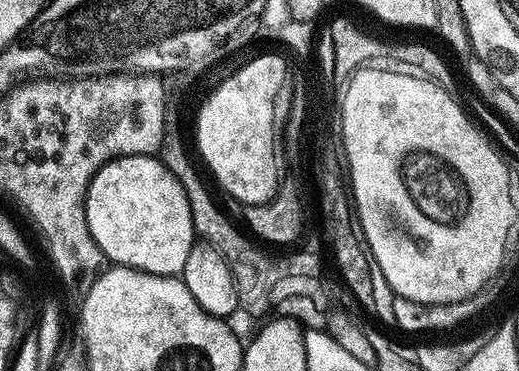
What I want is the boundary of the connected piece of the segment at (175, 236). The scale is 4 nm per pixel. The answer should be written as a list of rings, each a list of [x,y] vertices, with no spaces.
[[[124,154],[99,168],[85,196],[85,215],[87,228],[95,244],[99,244],[110,263],[142,270],[145,274],[180,275],[187,264],[187,256],[195,245],[191,204],[187,204],[187,192],[183,192],[179,180],[167,169],[160,157],[152,154]]]

